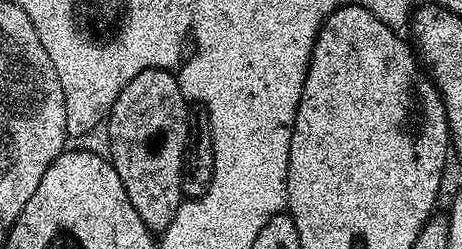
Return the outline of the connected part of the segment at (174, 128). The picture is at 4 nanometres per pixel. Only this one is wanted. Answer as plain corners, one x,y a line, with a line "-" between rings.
144,70
135,76
122,91
107,113
109,124
109,151
107,157
113,163
115,172
119,172
119,180
123,180
123,188
127,188
127,200
135,204
135,212
139,212
139,220
147,224
147,228
160,232
175,220
175,212
183,201
181,192
181,169
183,168
185,149
188,140
189,106
185,93
179,88
175,76
170,70

